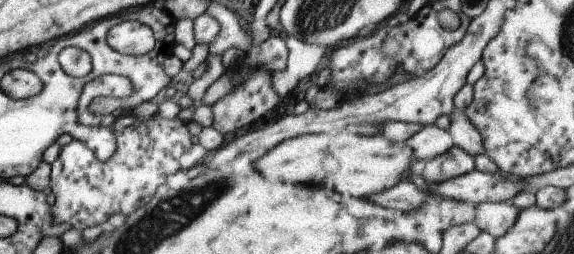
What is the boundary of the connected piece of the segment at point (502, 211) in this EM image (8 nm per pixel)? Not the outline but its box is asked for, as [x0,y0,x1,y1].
[474,202,518,237]

